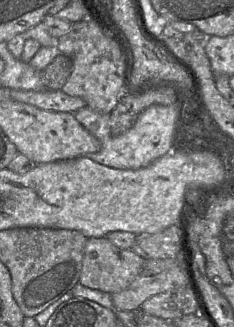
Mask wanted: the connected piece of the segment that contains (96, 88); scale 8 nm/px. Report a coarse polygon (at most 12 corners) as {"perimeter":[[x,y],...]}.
{"perimeter":[[75,22],[59,38],[72,61],[62,92],[110,114],[125,60],[101,22]]}

